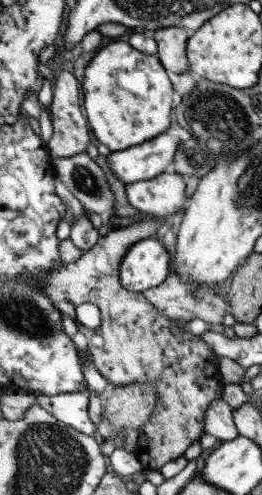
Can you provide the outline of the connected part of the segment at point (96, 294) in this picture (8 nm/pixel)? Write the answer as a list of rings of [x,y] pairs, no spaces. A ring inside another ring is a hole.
[[[154,217],[150,220],[140,220],[136,221],[133,225],[129,225],[121,228],[114,228],[113,230],[109,230],[105,234],[101,234],[99,241],[93,248],[89,251],[85,251],[83,256],[79,257],[79,260],[76,260],[73,263],[61,263],[59,268],[54,268],[50,272],[44,272],[44,274],[40,274],[40,276],[28,276],[28,278],[23,278],[24,281],[28,283],[33,283],[36,287],[40,288],[40,291],[43,291],[53,302],[54,305],[58,308],[58,311],[63,315],[67,314],[67,316],[71,316],[71,318],[75,318],[75,308],[80,304],[85,302],[90,302],[91,304],[95,304],[97,308],[100,308],[101,311],[101,326],[96,329],[88,329],[85,325],[77,324],[77,328],[79,332],[85,334],[88,338],[88,350],[90,351],[91,360],[97,370],[107,379],[107,381],[116,387],[123,387],[129,384],[134,383],[148,383],[149,385],[155,385],[156,390],[156,403],[154,411],[150,414],[148,423],[139,428],[139,437],[137,441],[137,445],[134,450],[134,455],[137,457],[137,460],[145,467],[145,469],[149,470],[158,470],[162,466],[165,466],[168,462],[171,462],[174,458],[179,458],[179,456],[184,456],[184,452],[190,447],[190,444],[195,442],[204,434],[204,416],[206,415],[207,409],[210,407],[210,404],[217,400],[220,395],[223,393],[220,386],[225,386],[222,383],[222,378],[219,375],[219,371],[217,371],[217,363],[218,356],[209,348],[209,345],[202,339],[201,335],[192,334],[188,329],[180,329],[179,322],[180,320],[170,319],[165,316],[161,311],[158,311],[153,304],[151,304],[143,293],[131,293],[126,288],[122,287],[119,278],[119,269],[121,261],[123,257],[126,255],[127,250],[131,248],[135,242],[139,242],[139,240],[145,240],[147,238],[153,238],[156,234],[156,230],[164,223],[164,220],[167,218],[158,218]]]

